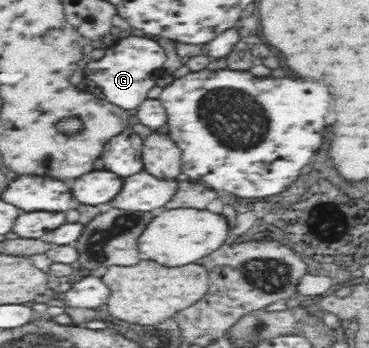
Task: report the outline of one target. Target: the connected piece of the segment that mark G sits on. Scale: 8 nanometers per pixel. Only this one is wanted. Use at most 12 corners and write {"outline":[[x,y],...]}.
{"outline":[[144,36],[112,40],[85,66],[102,98],[138,108],[166,53]]}

